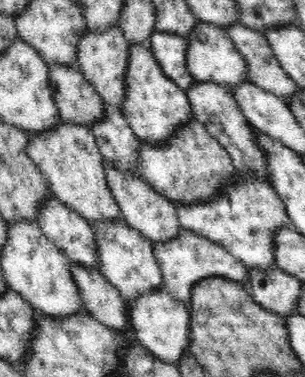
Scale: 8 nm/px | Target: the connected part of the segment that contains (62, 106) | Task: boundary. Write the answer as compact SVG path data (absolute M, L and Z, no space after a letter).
M47 61L46 64L52 97L63 122L88 127L92 126L92 122L97 123L104 118L106 103L85 78L78 64L64 66Z

